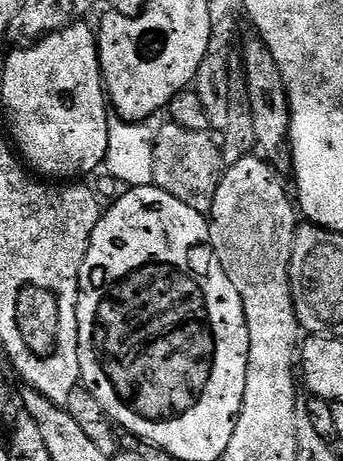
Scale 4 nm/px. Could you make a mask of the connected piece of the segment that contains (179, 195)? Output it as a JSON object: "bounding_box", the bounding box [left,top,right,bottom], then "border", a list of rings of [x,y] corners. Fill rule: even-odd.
{"bounding_box":[153,121,223,216],"border":[[[172,121],[158,126],[153,136],[153,183],[203,216],[215,205],[215,193],[223,178],[223,156],[218,140],[212,137],[209,131],[183,129]]]}

